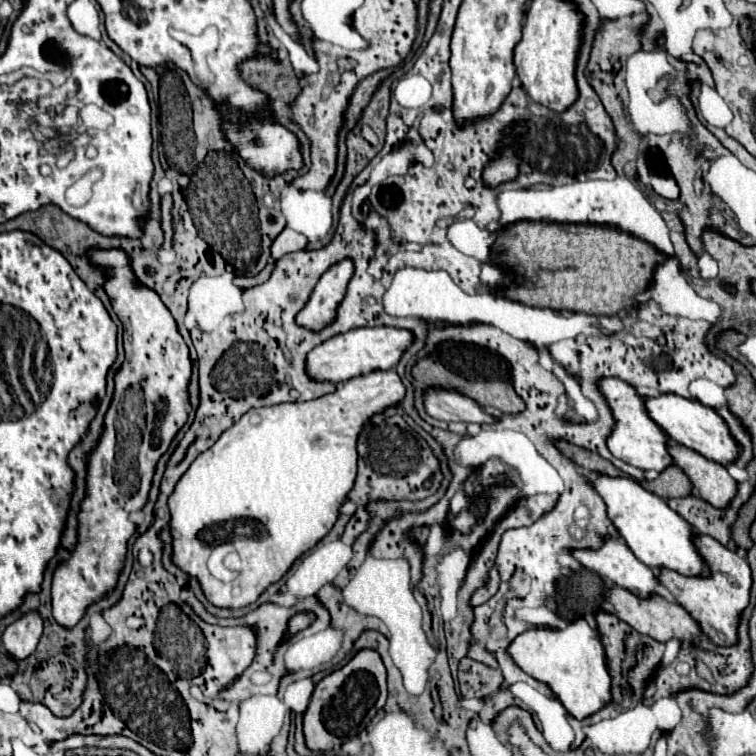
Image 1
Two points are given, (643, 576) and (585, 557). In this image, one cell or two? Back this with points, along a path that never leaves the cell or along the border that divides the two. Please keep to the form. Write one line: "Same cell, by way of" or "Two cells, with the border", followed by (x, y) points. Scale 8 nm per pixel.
Same cell, by way of (628, 570), (619, 572)

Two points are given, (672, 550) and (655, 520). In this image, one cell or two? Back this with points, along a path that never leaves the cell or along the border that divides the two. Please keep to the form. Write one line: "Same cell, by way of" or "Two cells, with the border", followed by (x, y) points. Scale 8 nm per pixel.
Same cell, by way of (663, 535)

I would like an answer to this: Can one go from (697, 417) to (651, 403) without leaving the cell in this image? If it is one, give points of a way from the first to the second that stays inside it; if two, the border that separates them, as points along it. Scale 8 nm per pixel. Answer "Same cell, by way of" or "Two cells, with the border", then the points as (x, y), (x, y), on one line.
Same cell, by way of (670, 405)

